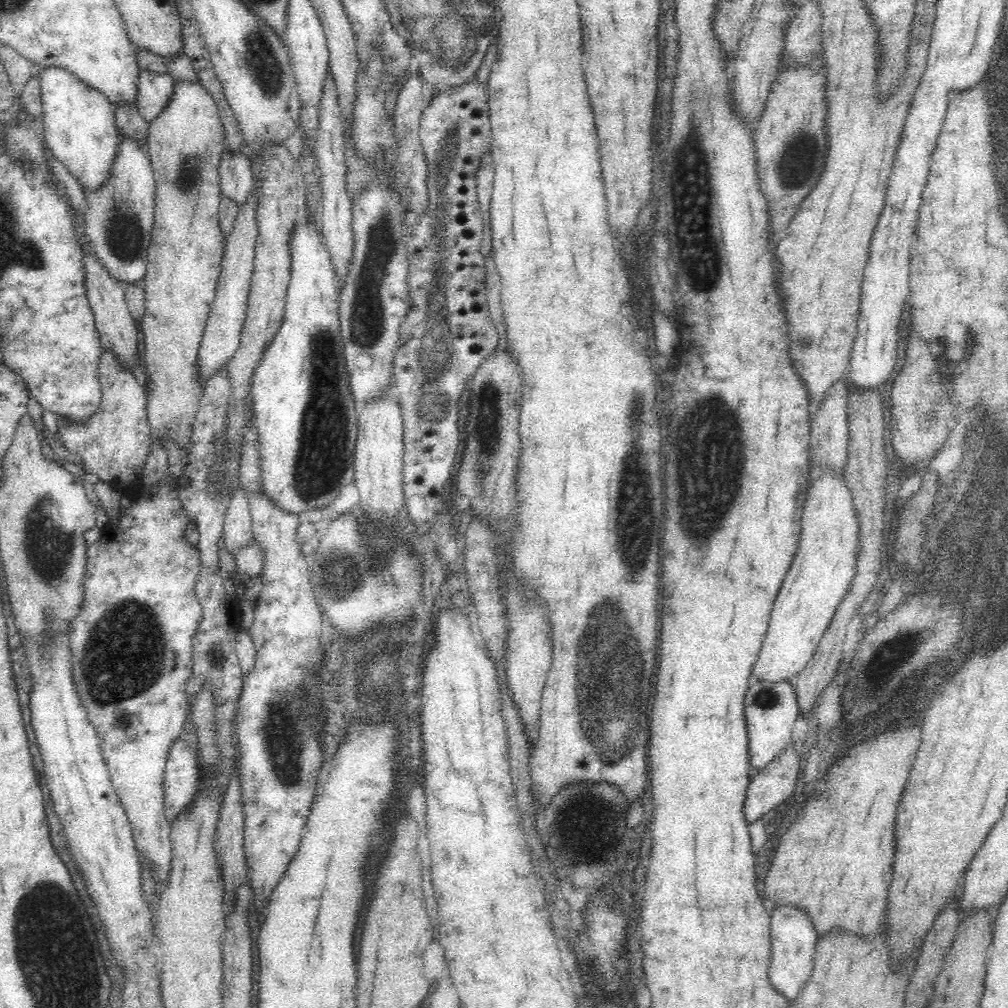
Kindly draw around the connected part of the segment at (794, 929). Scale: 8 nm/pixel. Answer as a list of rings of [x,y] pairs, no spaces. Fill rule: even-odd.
[[[780,903],[774,907],[771,917],[772,957],[768,977],[770,983],[791,1001],[799,995],[812,976],[818,939],[816,925],[804,907],[792,903]]]

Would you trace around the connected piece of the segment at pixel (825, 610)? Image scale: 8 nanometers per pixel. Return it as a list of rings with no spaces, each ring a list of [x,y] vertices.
[[[826,465],[814,472],[803,502],[801,521],[800,546],[774,603],[763,646],[753,666],[752,680],[791,680],[799,673],[850,593],[862,539],[852,489],[846,485],[846,468],[836,471],[832,465]]]

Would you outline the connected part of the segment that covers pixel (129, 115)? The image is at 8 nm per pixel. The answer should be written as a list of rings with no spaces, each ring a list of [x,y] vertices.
[[[116,105],[116,121],[119,134],[124,139],[130,139],[138,149],[147,152],[149,123],[142,118],[139,111],[132,107],[118,107]]]

